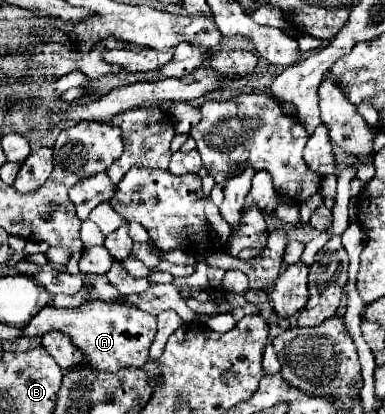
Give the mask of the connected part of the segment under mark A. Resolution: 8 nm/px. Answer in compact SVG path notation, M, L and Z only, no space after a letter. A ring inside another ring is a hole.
M91 299L79 309L41 309L33 321L23 329L25 337L31 335L45 335L51 331L61 331L65 333L73 345L87 357L87 361L99 369L99 371L109 371L117 373L119 369L125 367L135 367L141 369L147 361L149 355L149 345L155 337L157 329L157 319L135 305L123 303L123 301L101 301L101 299Z

